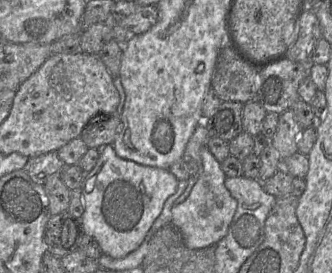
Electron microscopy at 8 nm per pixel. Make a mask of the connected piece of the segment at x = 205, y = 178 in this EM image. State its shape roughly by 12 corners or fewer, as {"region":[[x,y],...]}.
{"region":[[207,145],[188,198],[172,208],[187,247],[226,236],[237,201]]}

